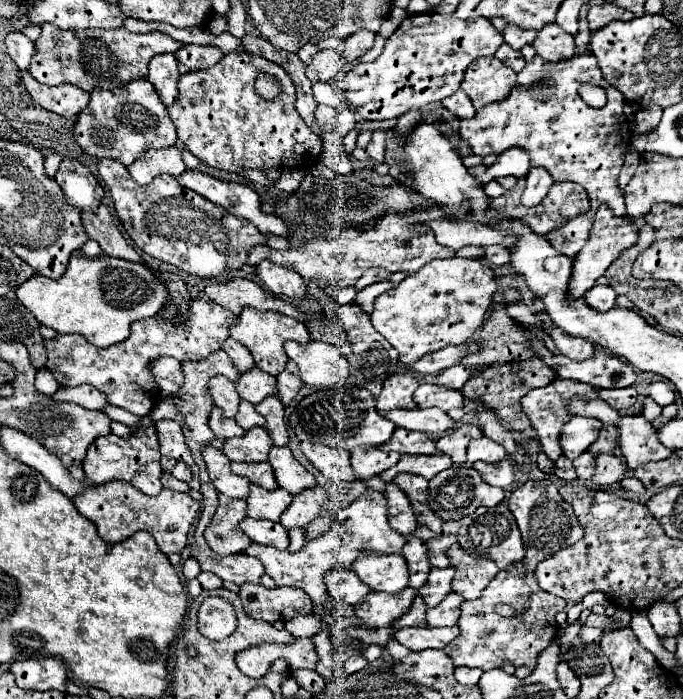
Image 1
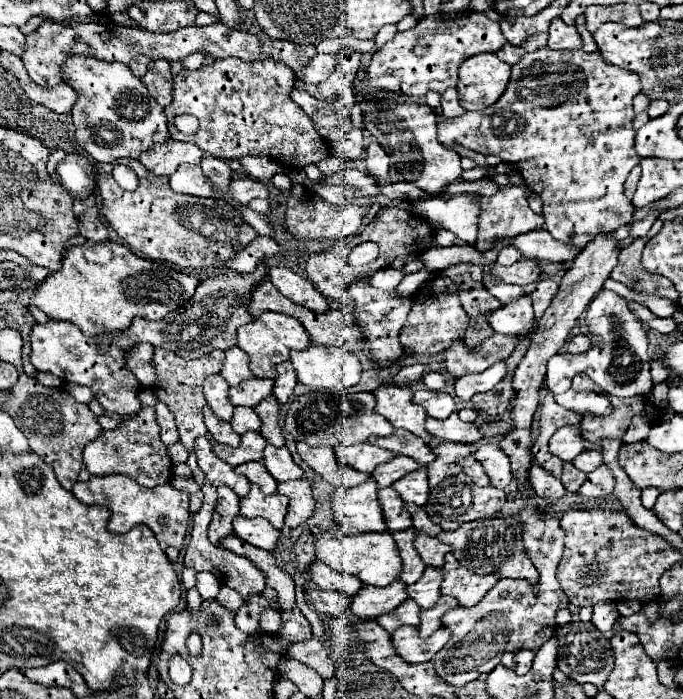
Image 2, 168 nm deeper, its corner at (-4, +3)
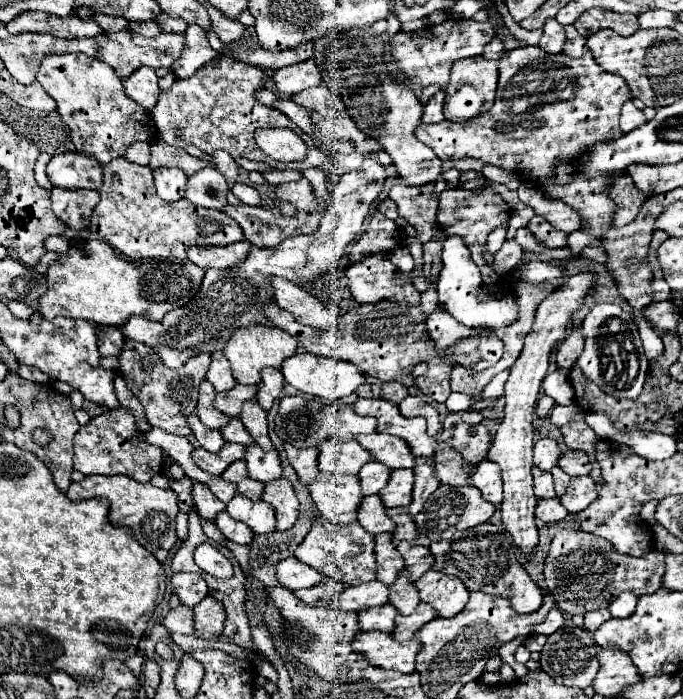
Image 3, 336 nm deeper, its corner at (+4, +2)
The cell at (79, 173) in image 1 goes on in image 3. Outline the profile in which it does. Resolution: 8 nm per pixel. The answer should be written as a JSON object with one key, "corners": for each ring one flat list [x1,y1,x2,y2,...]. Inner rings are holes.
{"corners":[[78,151,54,155,48,163,48,179,62,189,100,189,104,183,102,165]]}

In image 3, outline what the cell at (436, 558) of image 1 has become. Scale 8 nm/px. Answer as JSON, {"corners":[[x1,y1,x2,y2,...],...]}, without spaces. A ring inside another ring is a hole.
{"corners":[[400,543,396,549,404,557,404,565,406,565,408,573,410,573,410,581,416,581,418,577,422,577,432,567,432,563,434,563,432,561,434,557,430,557,430,549,428,547]]}

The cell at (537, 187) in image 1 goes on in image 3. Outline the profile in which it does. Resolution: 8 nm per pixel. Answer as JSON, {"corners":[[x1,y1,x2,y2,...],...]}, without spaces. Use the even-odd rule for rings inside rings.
{"corners":[[532,217,526,225,530,229,530,233,534,235,534,239,544,245,544,247,550,247,550,249,562,249,566,247,566,241,568,241,568,235,554,229,544,217]]}

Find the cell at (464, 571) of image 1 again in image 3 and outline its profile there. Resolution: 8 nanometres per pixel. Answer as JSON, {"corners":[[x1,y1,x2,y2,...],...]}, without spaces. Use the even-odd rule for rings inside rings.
{"corners":[[434,569,426,571,426,575,422,575,414,583,414,587,420,593,420,601,428,603,436,611,436,615,444,619,450,619,460,613,470,597,462,581,446,573,438,573]]}

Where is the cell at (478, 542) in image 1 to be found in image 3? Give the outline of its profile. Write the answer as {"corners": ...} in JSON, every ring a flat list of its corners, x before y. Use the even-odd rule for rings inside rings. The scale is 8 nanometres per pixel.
{"corners":[[486,535,476,539,462,541,436,541,430,545,430,553,434,555,434,569,458,577,468,591,482,591,496,597,510,599,510,607,518,613,534,613,542,605,542,591,530,579,524,565,520,563,520,553,510,545,510,535]]}

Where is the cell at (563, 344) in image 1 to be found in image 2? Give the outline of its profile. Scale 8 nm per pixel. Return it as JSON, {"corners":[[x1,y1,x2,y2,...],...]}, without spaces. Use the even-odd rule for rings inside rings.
{"corners":[[584,334,572,336,570,342,566,344,566,350,568,350,570,354,582,354,582,352,586,352,588,348,590,348,590,340,588,340,588,336,584,336]]}

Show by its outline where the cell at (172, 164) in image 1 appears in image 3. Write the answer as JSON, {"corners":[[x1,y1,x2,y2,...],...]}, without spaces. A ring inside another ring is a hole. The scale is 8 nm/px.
{"corners":[[156,139,150,143,150,155,152,155,152,159,150,159,152,169,156,169,156,167,180,167,188,177,204,167,214,167,210,161,190,157,182,147,172,147,172,145,164,143,162,139]]}

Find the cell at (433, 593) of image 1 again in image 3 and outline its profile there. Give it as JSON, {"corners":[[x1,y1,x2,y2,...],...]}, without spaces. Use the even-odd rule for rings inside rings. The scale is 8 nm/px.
{"corners":[[400,573,398,579,390,585,390,599,388,599,388,603,394,605,400,615,410,615,416,609,416,605,420,603,418,601,418,591,408,581,408,575]]}

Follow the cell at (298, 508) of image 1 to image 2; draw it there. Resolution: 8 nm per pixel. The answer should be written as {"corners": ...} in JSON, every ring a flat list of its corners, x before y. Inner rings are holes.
{"corners":[[306,478,292,480,292,482,282,482,278,484,278,492,284,494,290,500,288,514,286,514,286,526,296,528,298,524,306,522,314,514,314,496,310,482]]}

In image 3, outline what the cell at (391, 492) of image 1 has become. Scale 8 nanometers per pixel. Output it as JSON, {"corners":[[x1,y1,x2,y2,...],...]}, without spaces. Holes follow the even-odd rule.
{"corners":[[368,495,368,497,362,499,362,503,358,507,358,523,370,535,394,531,394,523,386,517,386,507,382,505,378,495]]}

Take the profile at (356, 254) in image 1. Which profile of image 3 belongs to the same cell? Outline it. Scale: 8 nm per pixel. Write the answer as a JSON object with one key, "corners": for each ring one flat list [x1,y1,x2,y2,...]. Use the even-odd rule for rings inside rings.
{"corners":[[232,243,232,245,210,245,210,247,190,247,186,251,188,261,196,263,202,269,214,267,214,269,226,269,236,263,242,263,246,259,246,253,250,251,250,243]]}

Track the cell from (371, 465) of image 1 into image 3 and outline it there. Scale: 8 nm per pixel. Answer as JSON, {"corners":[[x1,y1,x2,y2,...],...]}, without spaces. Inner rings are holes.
{"corners":[[324,439,318,445,318,469,326,473,350,473,356,475,364,463,372,457,358,445,358,441,348,439]]}

